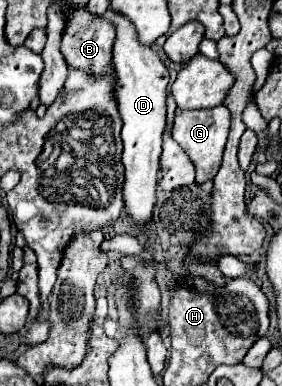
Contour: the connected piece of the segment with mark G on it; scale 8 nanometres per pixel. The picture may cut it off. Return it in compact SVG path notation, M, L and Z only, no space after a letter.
M216 106L210 110L192 110L192 112L180 110L176 114L172 136L192 158L192 162L196 166L196 182L198 184L204 180L212 180L216 176L220 162L222 162L228 130L230 130L230 114L228 114L226 106Z

